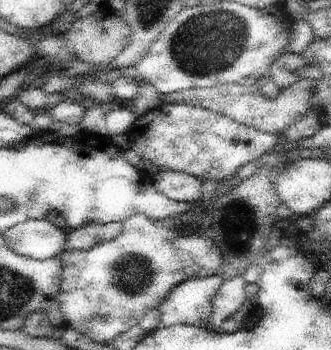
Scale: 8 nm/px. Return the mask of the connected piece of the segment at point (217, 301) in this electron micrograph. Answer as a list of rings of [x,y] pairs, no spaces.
[[[243,276],[233,277],[223,281],[219,292],[216,292],[213,299],[214,313],[210,318],[208,327],[213,331],[220,331],[220,326],[248,300],[248,282]]]

